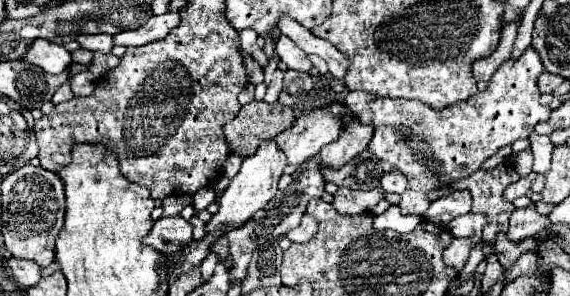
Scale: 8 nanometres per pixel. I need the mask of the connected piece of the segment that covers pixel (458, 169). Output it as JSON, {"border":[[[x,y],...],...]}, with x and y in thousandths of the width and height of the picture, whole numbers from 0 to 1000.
{"border":[[[928,155],[911,196],[882,209],[858,270],[854,304],[777,365],[770,399],[767,372],[735,338],[689,338],[637,311],[609,311],[605,358],[630,412],[654,426],[658,446],[644,500],[665,541],[682,547],[714,595],[718,642],[704,655],[704,716],[742,730],[756,689],[756,676],[749,676],[756,642],[791,628],[791,615],[826,595],[847,541],[911,466],[928,466],[935,432],[967,392],[967,365],[946,351],[942,264],[949,243],[953,209],[939,162]]]}

